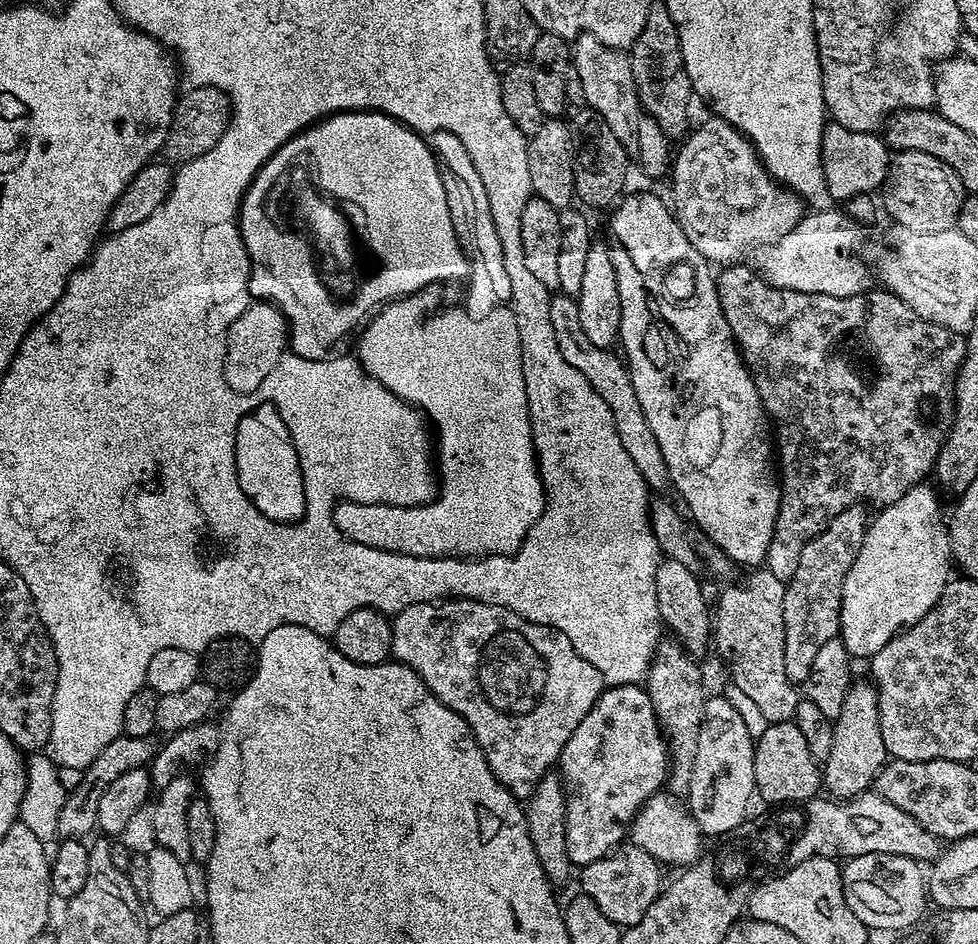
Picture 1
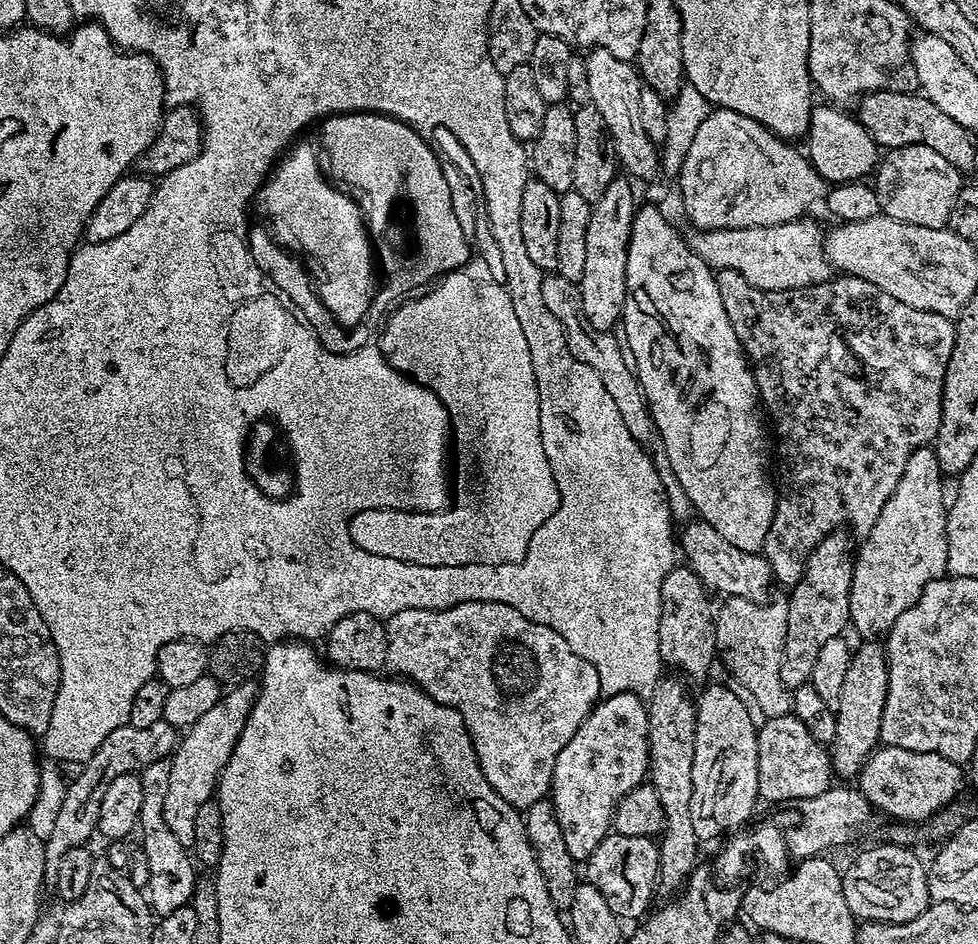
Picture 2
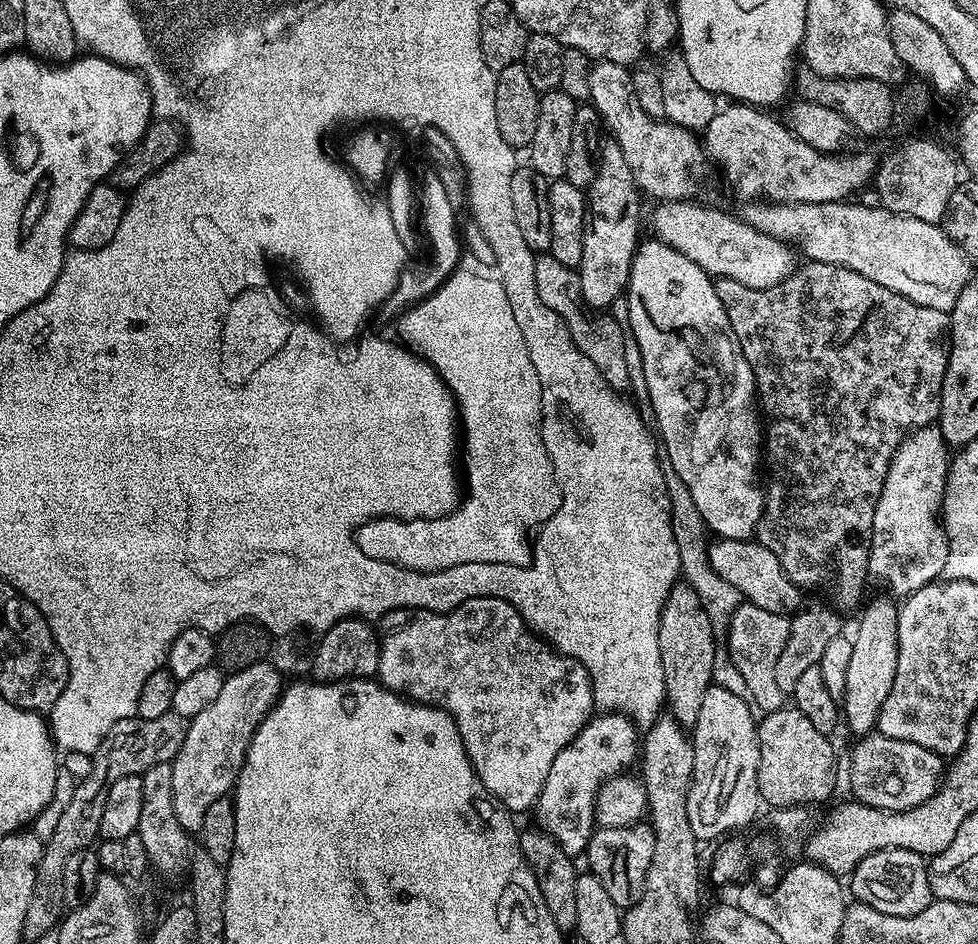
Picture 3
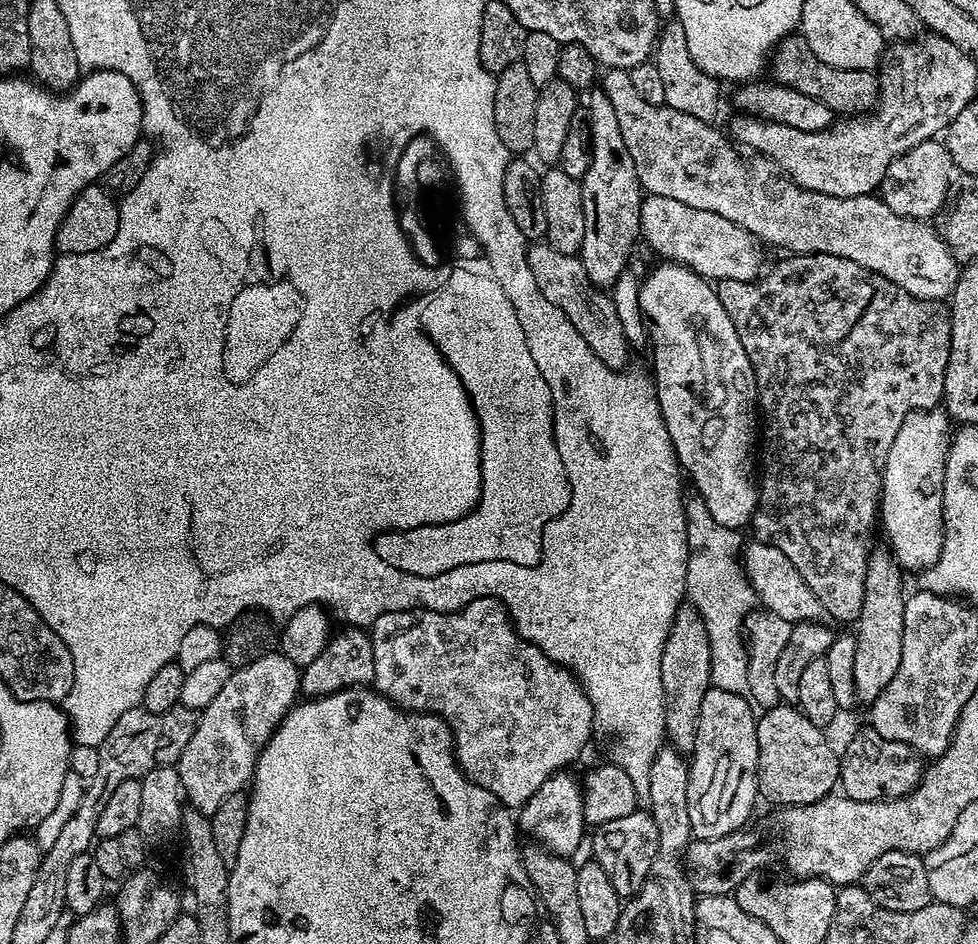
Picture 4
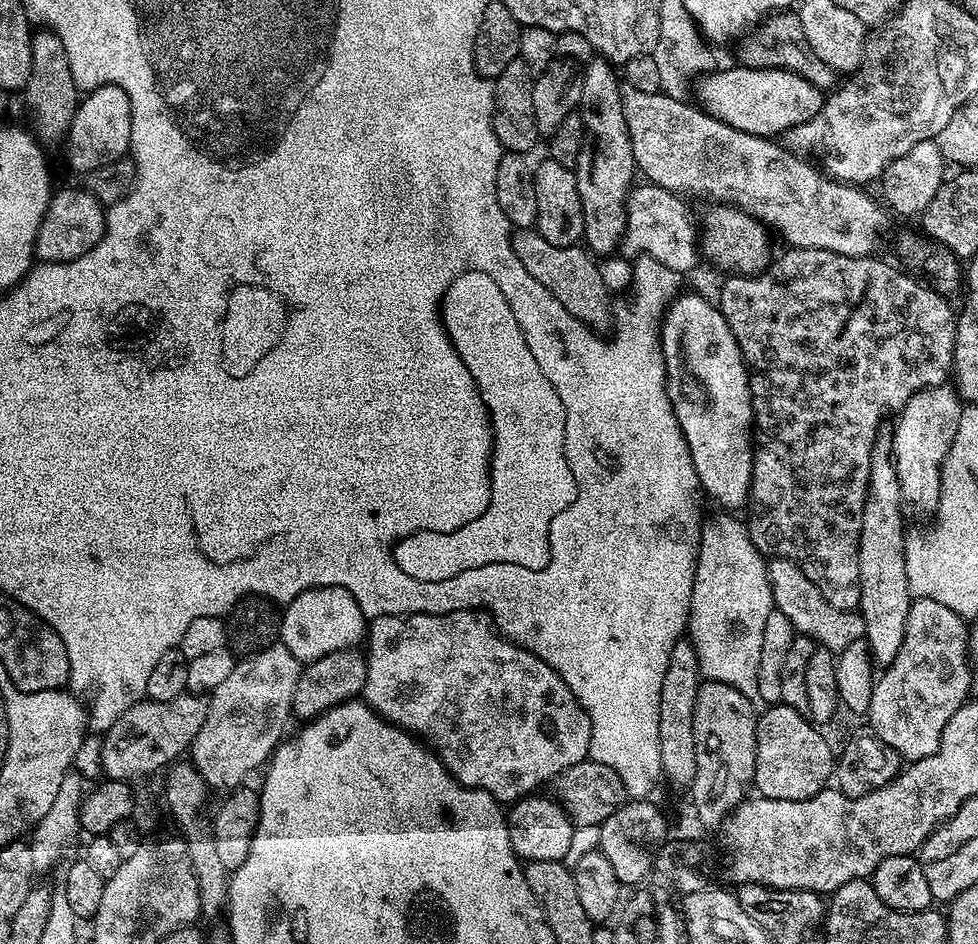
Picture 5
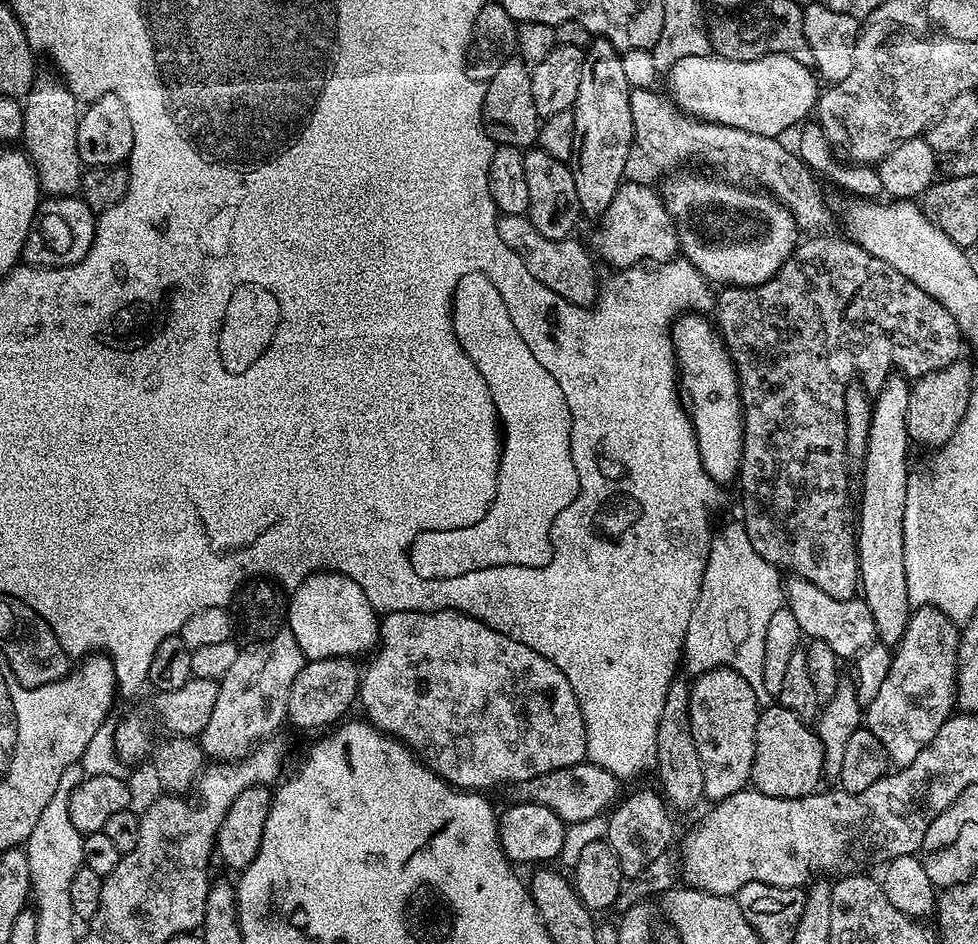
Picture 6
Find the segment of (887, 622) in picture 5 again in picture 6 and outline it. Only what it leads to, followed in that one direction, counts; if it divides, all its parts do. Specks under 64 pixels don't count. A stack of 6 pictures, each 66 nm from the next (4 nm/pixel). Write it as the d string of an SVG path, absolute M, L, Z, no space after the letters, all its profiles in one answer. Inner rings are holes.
M889 375L886 383L875 393L871 401L872 417L868 431L868 445L862 457L864 469L860 472L860 496L858 492L858 515L854 520L856 529L856 561L860 567L859 591L870 606L870 615L874 618L874 626L879 643L895 646L904 637L908 628L910 605L906 590L906 560L904 558L904 515L906 514L906 490L908 489L908 427L906 426L906 410L910 410L910 384L903 375Z

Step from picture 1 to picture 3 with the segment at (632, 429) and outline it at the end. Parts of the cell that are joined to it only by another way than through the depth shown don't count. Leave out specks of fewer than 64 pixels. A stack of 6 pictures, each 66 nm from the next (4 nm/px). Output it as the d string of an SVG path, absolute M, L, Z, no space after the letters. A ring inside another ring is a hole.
M544 254L539 257L534 266L534 286L538 286L538 298L554 314L558 314L566 322L578 350L598 366L602 378L611 388L624 390L624 387L631 382L632 376L628 373L628 348L624 345L626 340L626 328L620 324L612 314L593 314L588 305L584 303L584 296L580 293L580 273L570 266L562 266L562 262L555 260L551 254Z

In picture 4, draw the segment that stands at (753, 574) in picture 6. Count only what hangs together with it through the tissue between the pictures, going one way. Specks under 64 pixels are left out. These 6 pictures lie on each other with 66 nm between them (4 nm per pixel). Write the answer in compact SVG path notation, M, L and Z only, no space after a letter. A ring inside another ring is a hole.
M699 494L684 501L688 561L686 562L687 603L693 604L702 616L710 646L710 674L715 687L730 690L730 694L750 697L750 678L746 678L748 645L744 643L744 620L757 607L756 591L744 576L741 533L735 528L714 522L706 502Z

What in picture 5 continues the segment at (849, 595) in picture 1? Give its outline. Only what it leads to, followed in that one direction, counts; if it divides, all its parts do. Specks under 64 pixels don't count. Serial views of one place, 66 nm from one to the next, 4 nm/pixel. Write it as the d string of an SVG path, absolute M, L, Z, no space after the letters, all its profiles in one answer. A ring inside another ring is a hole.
M955 387L923 388L899 409L896 429L890 432L892 441L892 467L896 469L896 480L900 483L900 495L905 501L916 504L919 500L939 501L940 498L940 467L944 465L946 454L950 450L953 438L960 425L962 401L956 394Z

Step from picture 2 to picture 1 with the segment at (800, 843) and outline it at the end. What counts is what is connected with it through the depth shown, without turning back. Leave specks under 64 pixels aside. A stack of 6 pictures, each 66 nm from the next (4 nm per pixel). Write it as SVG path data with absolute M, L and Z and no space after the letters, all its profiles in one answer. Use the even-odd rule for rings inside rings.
M869 790L849 800L820 794L807 801L803 828L795 833L786 855L792 864L801 864L815 856L847 862L862 854L898 854L917 862L932 862L941 851L941 841L926 826L910 818L906 810L898 810L894 802L886 802L886 798Z

